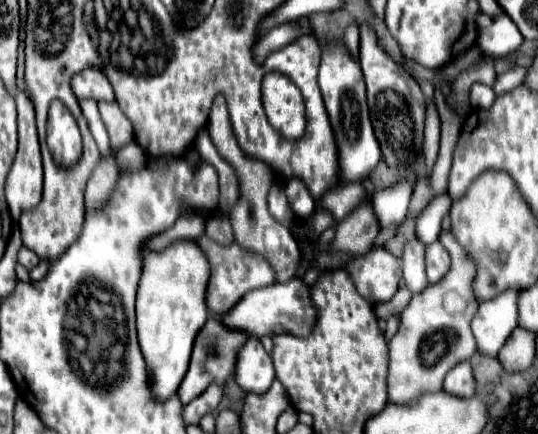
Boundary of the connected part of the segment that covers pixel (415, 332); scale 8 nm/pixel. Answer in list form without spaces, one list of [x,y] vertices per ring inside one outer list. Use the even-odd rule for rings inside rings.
[[[441,232],[439,242],[445,246],[445,250],[451,256],[451,270],[447,276],[437,282],[429,284],[427,290],[421,294],[413,294],[411,302],[407,308],[401,312],[401,326],[397,334],[389,342],[389,376],[387,376],[387,386],[389,386],[389,402],[395,404],[407,404],[413,402],[421,392],[425,390],[441,390],[443,388],[443,378],[445,374],[459,362],[469,360],[471,354],[475,354],[475,338],[471,334],[471,318],[475,316],[475,310],[479,306],[479,300],[473,292],[473,280],[477,274],[475,262],[469,258],[469,254],[457,244],[451,232]]]

